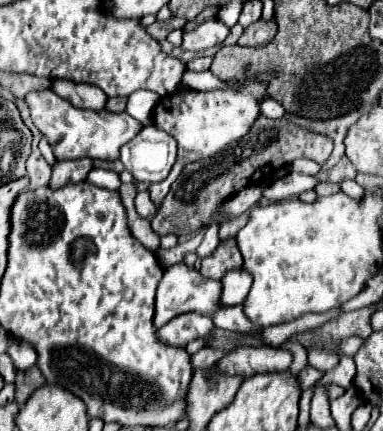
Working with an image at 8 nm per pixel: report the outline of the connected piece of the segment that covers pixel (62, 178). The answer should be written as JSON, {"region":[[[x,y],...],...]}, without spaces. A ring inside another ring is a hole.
{"region":[[[77,158],[77,160],[55,160],[53,174],[51,174],[51,188],[61,188],[71,182],[83,182],[87,172],[91,170],[91,158]]]}

